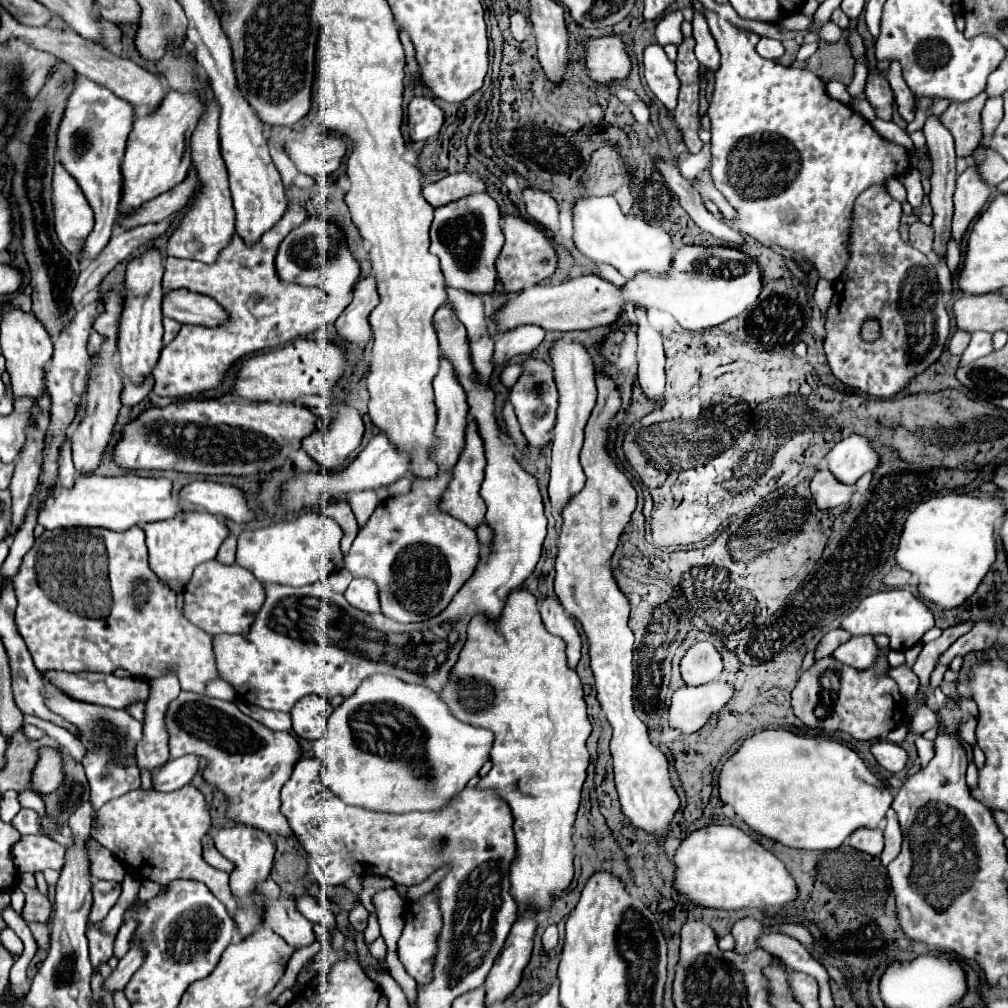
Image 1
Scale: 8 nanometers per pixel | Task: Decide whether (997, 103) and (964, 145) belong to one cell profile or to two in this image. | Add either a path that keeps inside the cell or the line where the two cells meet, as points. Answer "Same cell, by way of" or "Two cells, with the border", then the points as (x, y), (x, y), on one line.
Two cells, with the border (980, 145), (980, 141), (982, 138), (981, 114), (985, 102), (988, 100), (988, 97)

